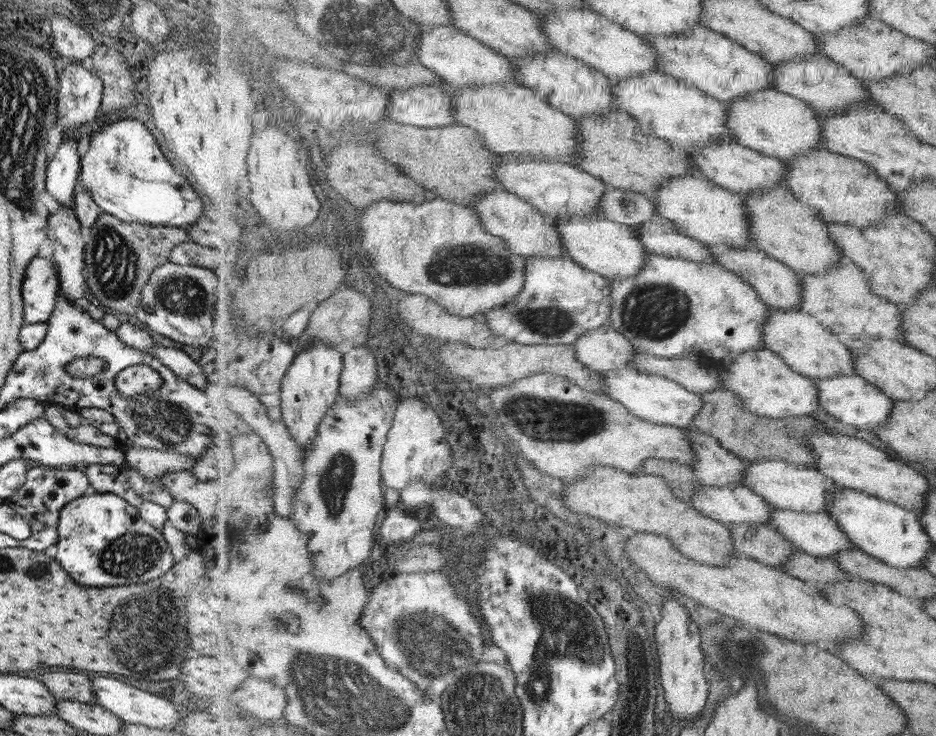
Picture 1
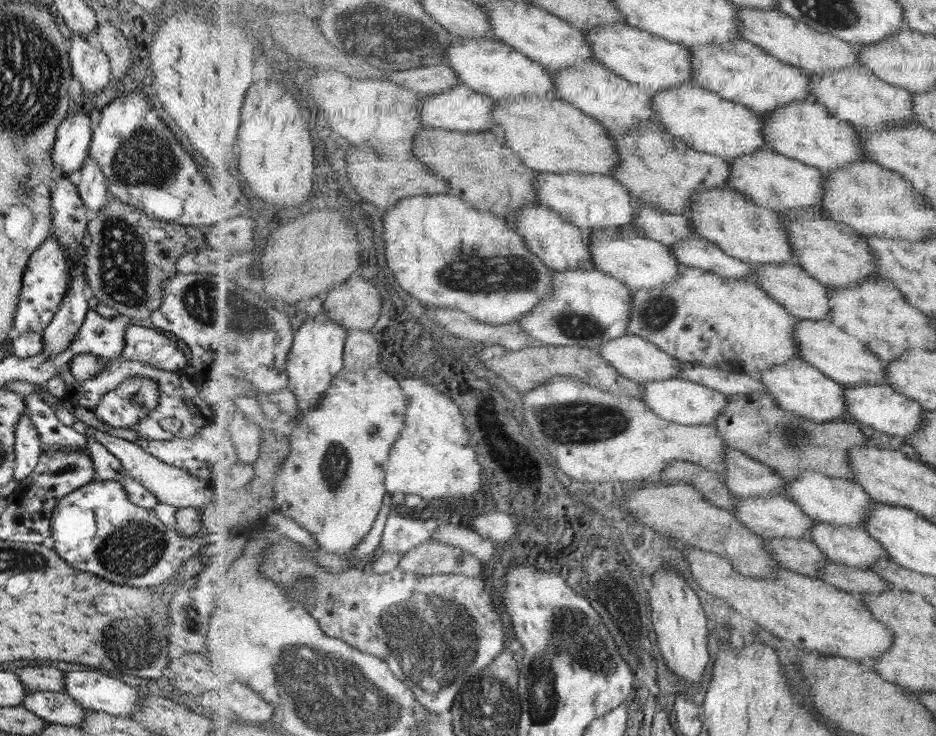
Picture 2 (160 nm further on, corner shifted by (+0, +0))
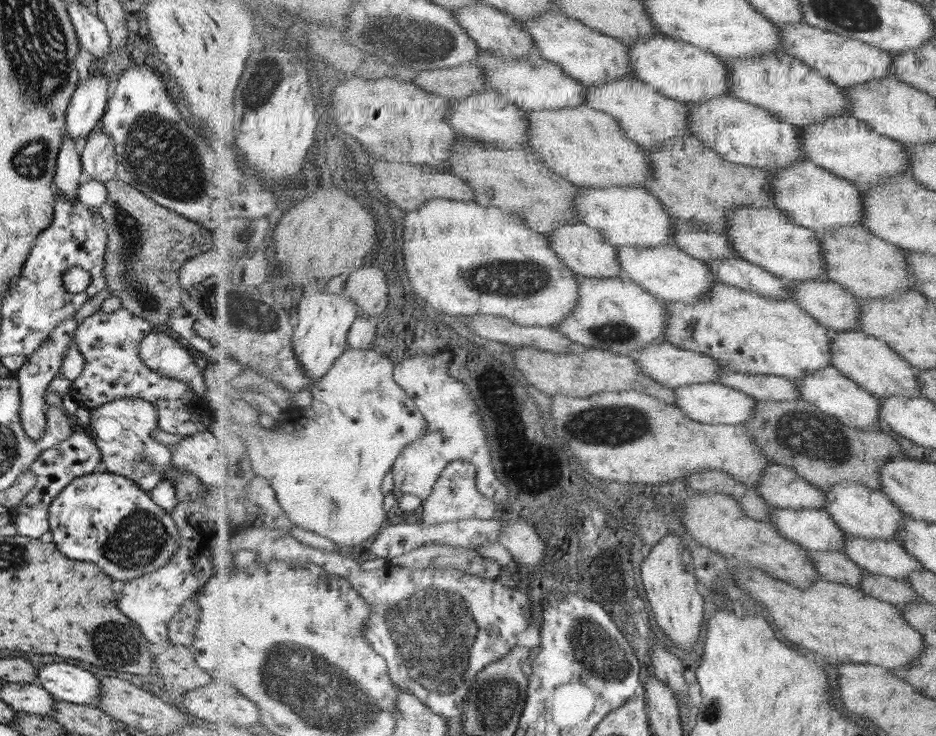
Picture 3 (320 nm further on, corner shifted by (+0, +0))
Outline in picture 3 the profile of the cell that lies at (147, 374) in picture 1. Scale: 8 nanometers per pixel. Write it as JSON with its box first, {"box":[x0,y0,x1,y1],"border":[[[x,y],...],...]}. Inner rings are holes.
{"box":[90,396,170,494],"border":[[[124,396],[111,402],[106,402],[97,408],[90,409],[90,423],[95,434],[105,434],[101,442],[96,442],[100,452],[100,462],[105,464],[105,470],[111,474],[125,476],[145,494],[157,486],[162,480],[162,470],[170,466],[170,450],[167,446],[151,438],[155,428],[156,410],[150,402],[140,398]]]}

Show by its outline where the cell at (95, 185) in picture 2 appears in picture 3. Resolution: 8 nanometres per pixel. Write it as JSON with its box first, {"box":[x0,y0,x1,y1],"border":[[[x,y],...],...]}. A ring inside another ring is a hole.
{"box":[79,122,116,184],"border":[[[101,122],[87,134],[79,151],[80,165],[86,176],[105,184],[115,178],[116,162],[113,158],[113,140],[102,131]]]}

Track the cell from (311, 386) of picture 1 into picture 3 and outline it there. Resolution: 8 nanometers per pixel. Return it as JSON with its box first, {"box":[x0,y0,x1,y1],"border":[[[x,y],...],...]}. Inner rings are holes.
{"box":[293,289,359,385],"border":[[[318,289],[317,292],[302,297],[297,310],[298,325],[297,332],[293,335],[294,349],[297,351],[297,358],[315,385],[348,349],[348,336],[352,324],[359,316],[359,306],[357,301],[344,293],[331,294]]]}

